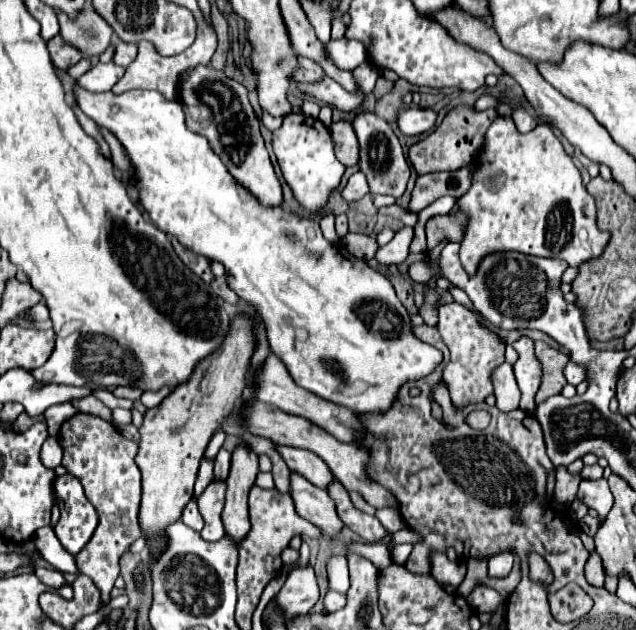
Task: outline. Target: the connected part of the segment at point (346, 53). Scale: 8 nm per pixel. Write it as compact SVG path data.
M337 39L337 41L329 41L327 43L327 53L331 55L331 59L337 63L337 67L353 71L355 67L359 67L361 63L367 61L369 53L363 41L357 39Z

